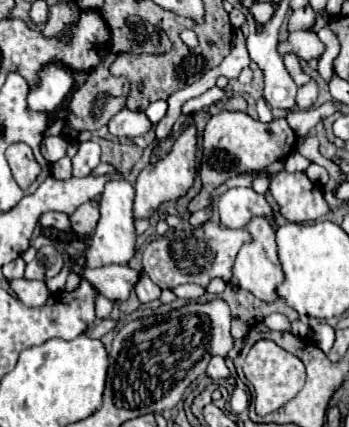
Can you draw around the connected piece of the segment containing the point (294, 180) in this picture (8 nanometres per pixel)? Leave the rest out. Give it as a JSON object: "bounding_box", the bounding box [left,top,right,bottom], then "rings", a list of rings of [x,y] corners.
{"bounding_box":[270,172,330,224],"rings":[[[280,172],[270,184],[270,192],[276,212],[286,222],[302,224],[330,214],[322,188],[312,184],[304,172]]]}

